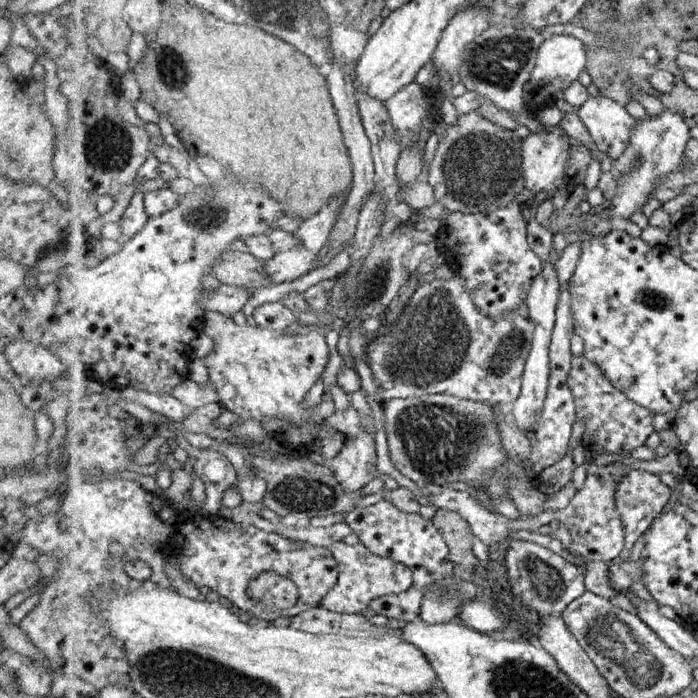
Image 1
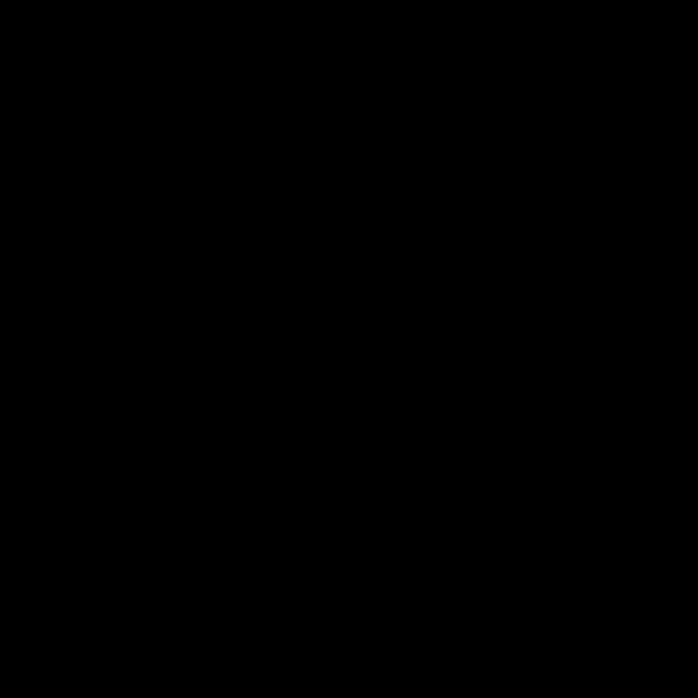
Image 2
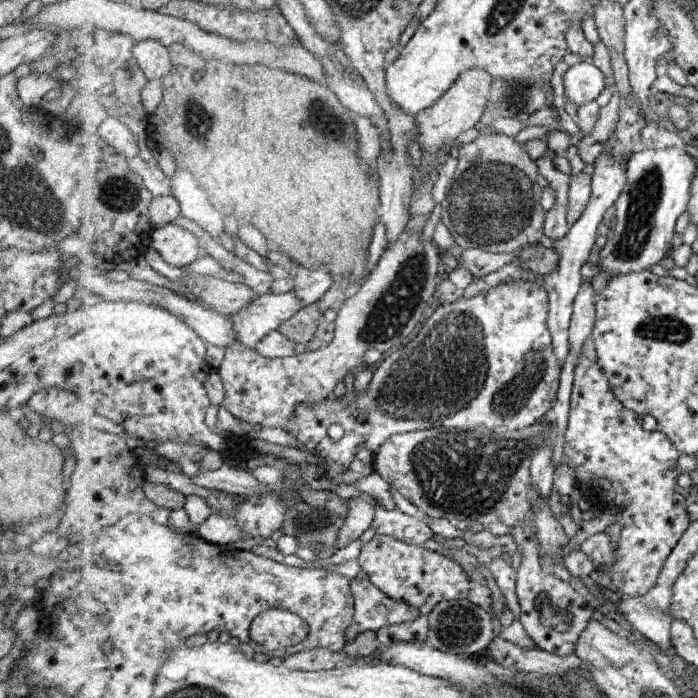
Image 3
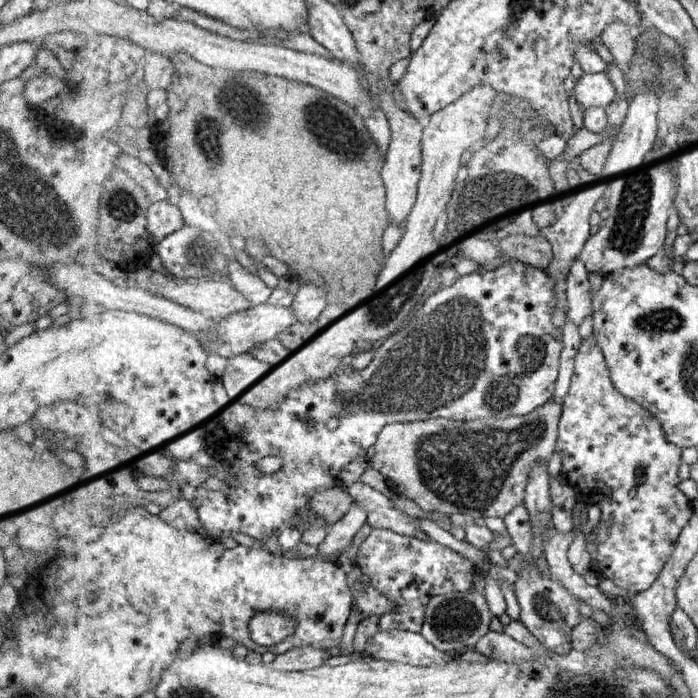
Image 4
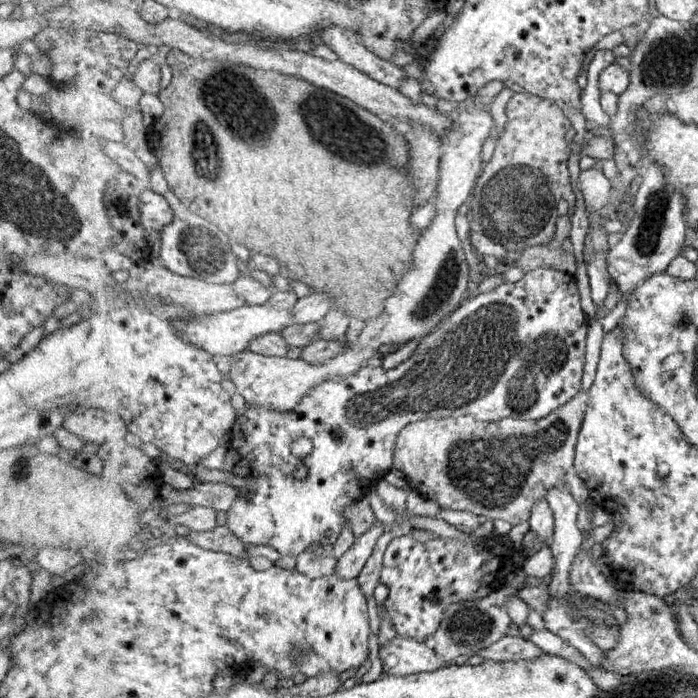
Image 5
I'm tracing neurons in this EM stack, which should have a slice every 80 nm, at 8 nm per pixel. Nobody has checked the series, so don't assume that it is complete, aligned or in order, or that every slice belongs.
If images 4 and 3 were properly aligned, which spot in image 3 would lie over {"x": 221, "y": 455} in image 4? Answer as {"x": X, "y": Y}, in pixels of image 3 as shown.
{"x": 226, "y": 464}

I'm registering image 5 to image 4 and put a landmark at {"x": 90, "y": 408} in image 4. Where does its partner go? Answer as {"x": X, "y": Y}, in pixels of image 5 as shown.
{"x": 111, "y": 412}

